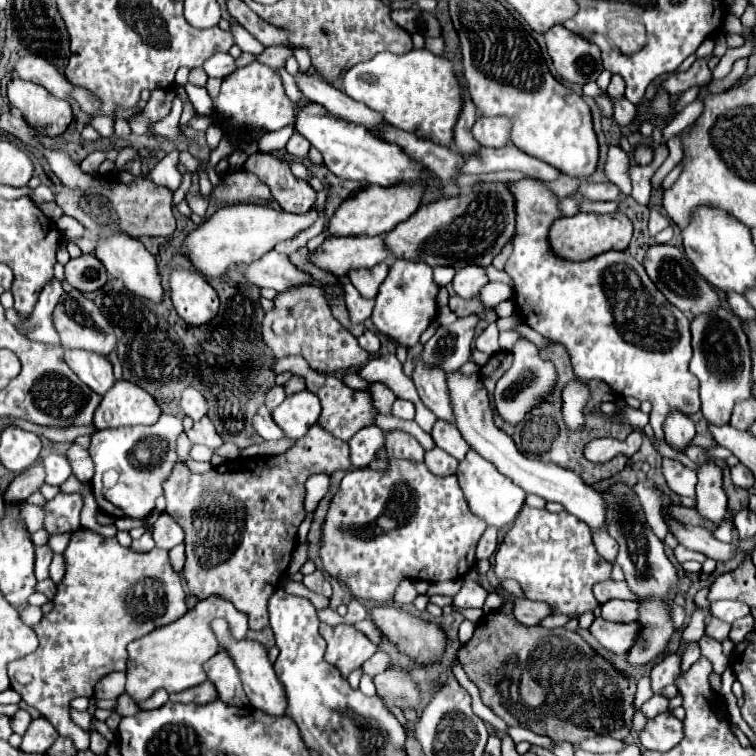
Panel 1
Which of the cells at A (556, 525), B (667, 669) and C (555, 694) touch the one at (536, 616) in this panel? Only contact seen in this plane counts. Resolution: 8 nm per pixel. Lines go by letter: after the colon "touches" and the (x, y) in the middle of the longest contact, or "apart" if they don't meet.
A: touches (541, 601)
B: apart
C: touches (514, 616)

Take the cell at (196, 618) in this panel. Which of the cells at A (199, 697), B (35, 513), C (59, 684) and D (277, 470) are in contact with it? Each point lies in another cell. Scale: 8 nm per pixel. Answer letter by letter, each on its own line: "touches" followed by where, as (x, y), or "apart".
A: touches (188, 688)
B: apart
C: touches (149, 633)
D: touches (232, 605)

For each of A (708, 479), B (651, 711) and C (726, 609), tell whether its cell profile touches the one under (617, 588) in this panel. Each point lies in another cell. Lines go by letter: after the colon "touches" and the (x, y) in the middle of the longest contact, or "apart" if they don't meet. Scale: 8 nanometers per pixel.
A: apart
B: apart
C: apart

